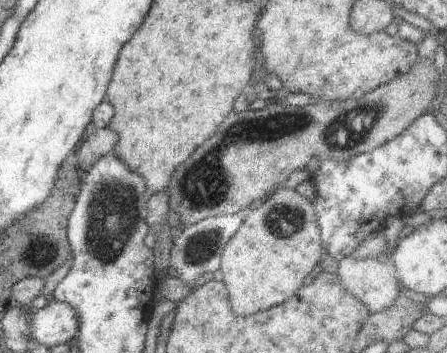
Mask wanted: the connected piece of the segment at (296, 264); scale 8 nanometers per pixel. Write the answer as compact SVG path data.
M278 188L262 201L253 203L240 228L222 252L220 264L223 274L222 283L229 292L233 312L239 316L249 316L273 308L281 302L287 302L303 286L303 280L311 272L316 273L324 256L316 210L307 197L296 192L294 188Z

